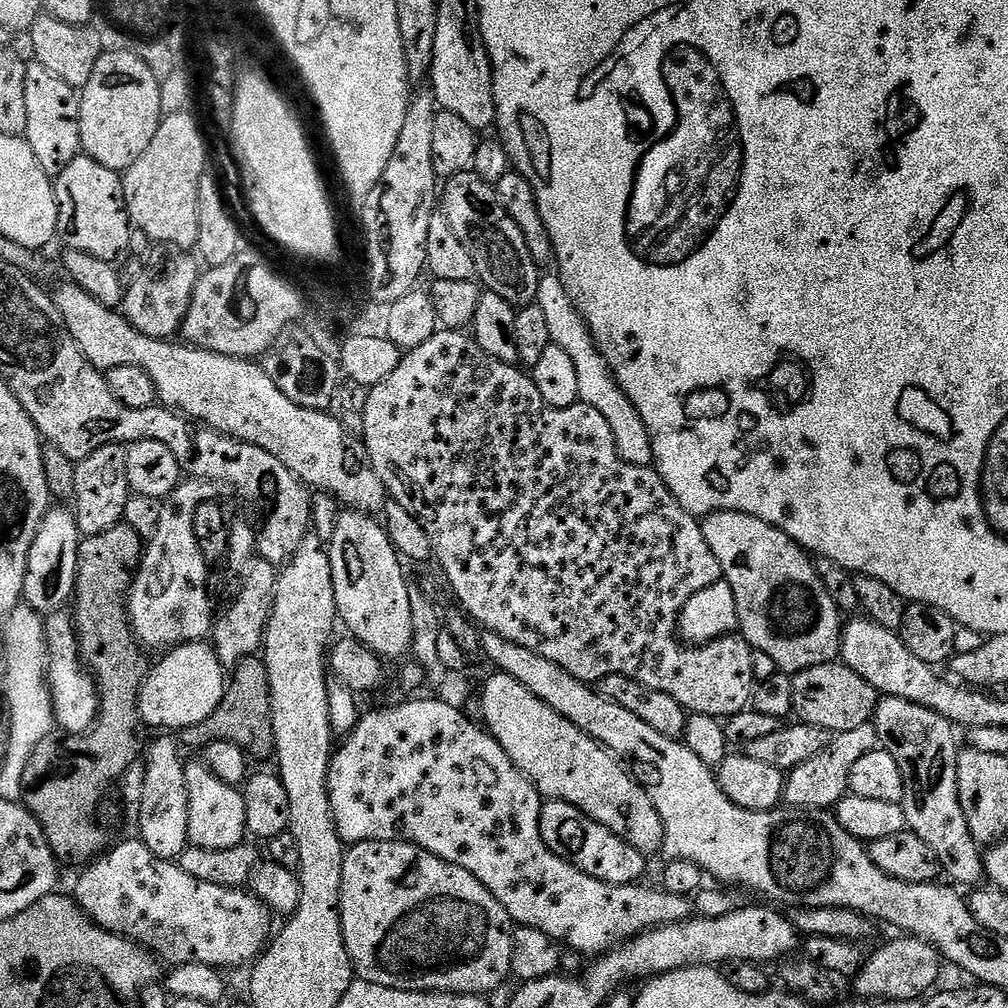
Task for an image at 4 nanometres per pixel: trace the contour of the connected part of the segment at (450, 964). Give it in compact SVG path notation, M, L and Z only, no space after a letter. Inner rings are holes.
M364 840L361 844L351 845L343 853L340 861L338 911L344 948L348 951L348 957L352 959L355 975L371 984L407 992L459 992L461 996L484 996L503 982L504 975L506 977L509 975L512 952L506 928L504 932L506 920L502 915L500 903L488 893L482 882L478 882L478 878L474 878L474 874L422 850L417 844L409 844L403 840Z

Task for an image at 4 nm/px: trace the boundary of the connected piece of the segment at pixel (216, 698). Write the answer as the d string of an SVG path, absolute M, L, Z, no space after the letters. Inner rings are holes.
M193 642L180 644L171 649L152 669L148 677L141 679L136 693L136 715L141 721L144 720L152 728L188 728L195 729L206 718L213 716L216 708L224 700L226 691L226 679L224 680L225 665L220 663L216 656L213 645L208 642Z

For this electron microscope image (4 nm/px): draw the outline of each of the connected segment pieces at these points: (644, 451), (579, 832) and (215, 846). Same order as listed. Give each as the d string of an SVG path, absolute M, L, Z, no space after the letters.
M552 274L552 276L541 278L540 285L536 288L534 304L540 309L542 318L545 319L549 341L566 350L570 362L574 362L574 374L578 374L579 403L598 410L598 414L606 418L615 436L616 449L620 451L623 460L637 464L640 468L649 467L652 464L652 445L648 441L644 423L636 413L636 407L628 401L624 391L616 385L616 379L608 371L608 364L600 357L600 351L596 349L596 344L593 343L580 312L572 305L572 300L566 294L559 275Z
M548 800L541 807L539 826L544 845L555 856L570 861L578 870L607 884L635 884L641 879L639 876L644 872L645 853L639 852L574 806L561 800Z
M202 762L189 763L184 769L188 795L188 844L206 850L226 850L245 843L244 798L239 787L222 782Z

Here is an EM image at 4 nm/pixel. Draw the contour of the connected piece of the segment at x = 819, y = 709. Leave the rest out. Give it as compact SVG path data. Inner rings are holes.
M833 662L807 668L795 673L792 681L792 712L797 721L813 724L824 729L825 733L835 734L855 730L869 723L876 710L878 693L854 670L842 662Z

